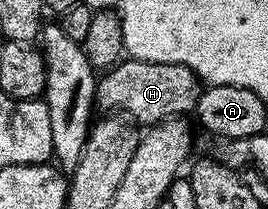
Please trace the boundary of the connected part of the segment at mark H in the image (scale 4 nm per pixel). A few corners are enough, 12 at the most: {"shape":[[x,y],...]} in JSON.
{"shape":[[129,57],[97,81],[96,106],[151,128],[191,115],[200,77]]}

